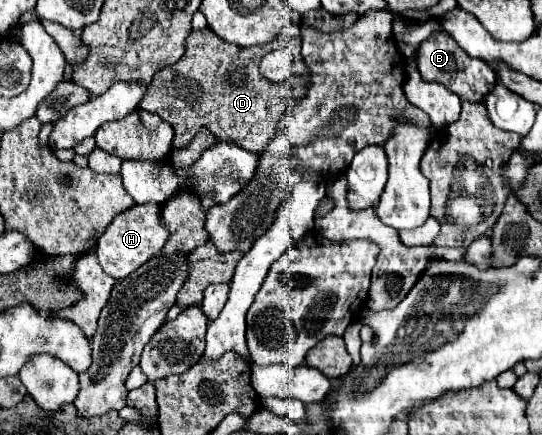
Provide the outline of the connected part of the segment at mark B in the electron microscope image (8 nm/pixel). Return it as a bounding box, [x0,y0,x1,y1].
[415,30,497,102]

